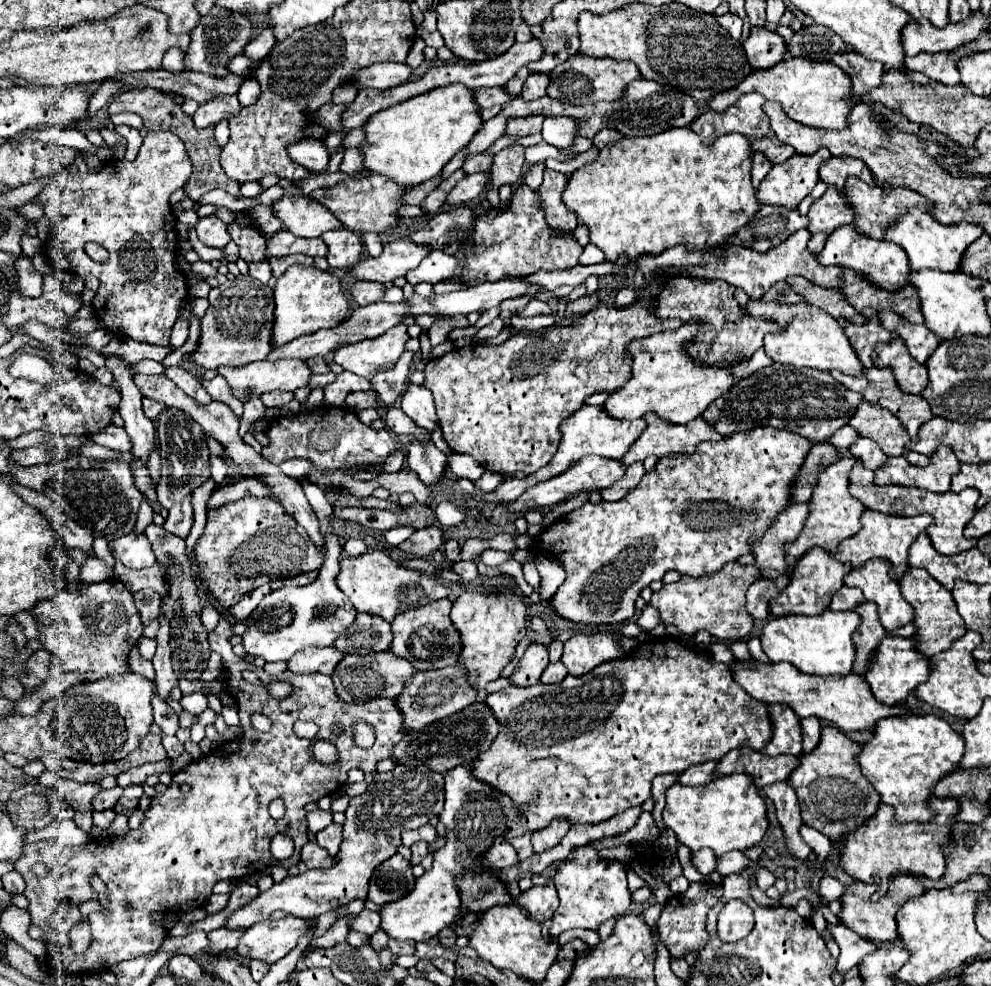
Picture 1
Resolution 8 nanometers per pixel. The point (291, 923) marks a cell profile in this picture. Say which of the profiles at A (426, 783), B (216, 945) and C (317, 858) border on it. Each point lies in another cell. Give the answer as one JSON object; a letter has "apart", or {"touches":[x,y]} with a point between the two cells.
{"A":{"touches":[297,917]},"B":{"touches":[239,939]},"C":"apart"}

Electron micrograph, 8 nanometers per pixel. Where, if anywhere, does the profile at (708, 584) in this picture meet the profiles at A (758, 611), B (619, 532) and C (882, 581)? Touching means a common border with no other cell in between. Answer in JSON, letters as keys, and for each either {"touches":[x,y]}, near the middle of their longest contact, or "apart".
{"A":{"touches":[745,599]},"B":{"touches":[709,574]},"C":"apart"}

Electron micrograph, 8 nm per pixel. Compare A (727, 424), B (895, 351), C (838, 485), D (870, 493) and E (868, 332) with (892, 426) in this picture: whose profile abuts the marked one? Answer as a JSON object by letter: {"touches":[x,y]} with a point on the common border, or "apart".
{"A":{"touches":[854,411]},"B":"apart","C":"apart","D":"apart","E":"apart"}

